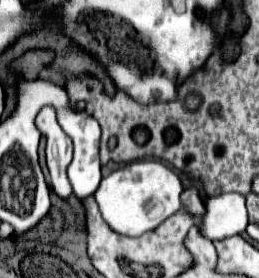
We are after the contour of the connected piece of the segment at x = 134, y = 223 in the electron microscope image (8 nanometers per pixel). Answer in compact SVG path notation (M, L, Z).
M161 160L133 161L103 177L99 189L95 191L95 201L101 217L115 233L139 237L153 229L153 221L165 221L165 217L171 217L181 209L181 179Z

